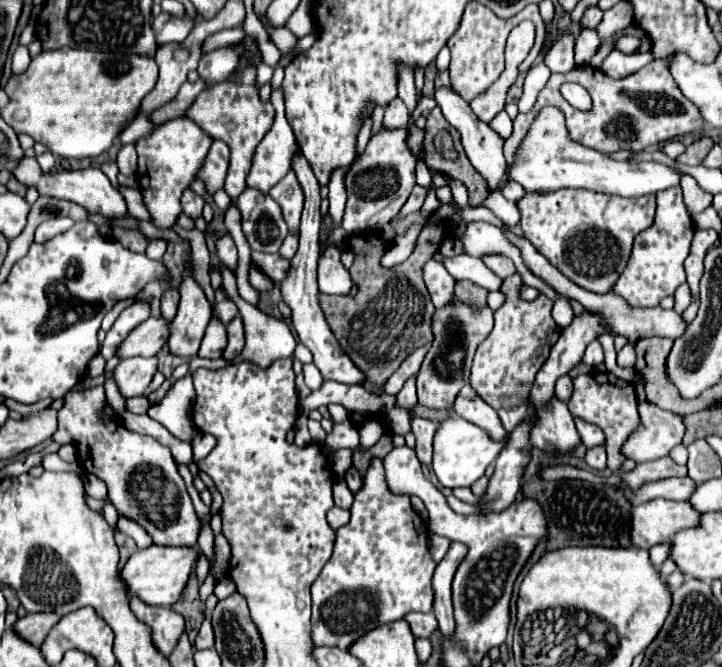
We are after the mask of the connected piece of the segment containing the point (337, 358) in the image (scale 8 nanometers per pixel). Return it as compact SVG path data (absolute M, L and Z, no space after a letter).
M296 150L294 158L292 158L292 170L304 190L306 202L304 202L304 212L302 212L302 224L300 224L300 248L296 252L296 256L290 262L290 270L288 276L282 280L282 300L288 304L288 308L292 310L292 326L296 328L296 334L300 338L300 342L312 352L314 356L314 364L318 366L318 370L322 372L324 380L336 380L336 382L344 382L344 384L362 384L362 372L352 364L352 360L342 352L340 344L336 342L324 312L320 308L320 292L318 292L318 282L316 282L316 266L318 266L318 258L320 258L320 244L318 244L318 232L320 232L320 184L308 164L308 160L304 158L304 154L300 150Z

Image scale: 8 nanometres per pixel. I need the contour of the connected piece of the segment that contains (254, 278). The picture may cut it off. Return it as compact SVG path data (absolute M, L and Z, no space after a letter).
M250 268L250 284L256 288L256 290L272 290L272 282L258 270L258 268Z

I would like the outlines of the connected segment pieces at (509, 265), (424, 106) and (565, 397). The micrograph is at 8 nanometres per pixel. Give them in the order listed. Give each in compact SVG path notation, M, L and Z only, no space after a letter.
M486 254L482 260L484 260L484 264L486 264L496 276L500 276L502 280L508 278L508 276L512 276L512 274L516 272L514 262L512 262L508 256L502 256L502 254Z
M422 96L423 98L420 98L418 100L418 105L413 113L413 120L416 121L418 117L420 116L421 111L422 116L426 118L428 114L426 114L426 111L429 109L433 109L436 106L436 101L433 98L425 98L426 96Z
M564 376L556 382L556 396L562 402L570 400L570 396L572 396L572 378L570 376Z

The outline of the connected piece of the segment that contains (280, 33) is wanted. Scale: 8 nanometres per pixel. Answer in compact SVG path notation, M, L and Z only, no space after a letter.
M278 28L278 30L268 30L270 40L278 46L278 50L282 52L282 56L286 56L288 52L292 52L298 44L298 38L288 30L288 28Z

